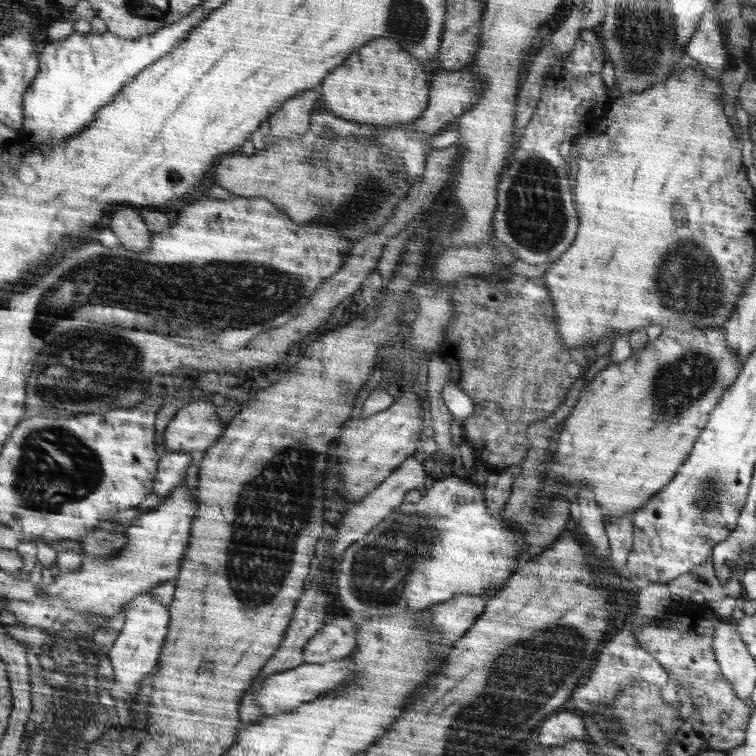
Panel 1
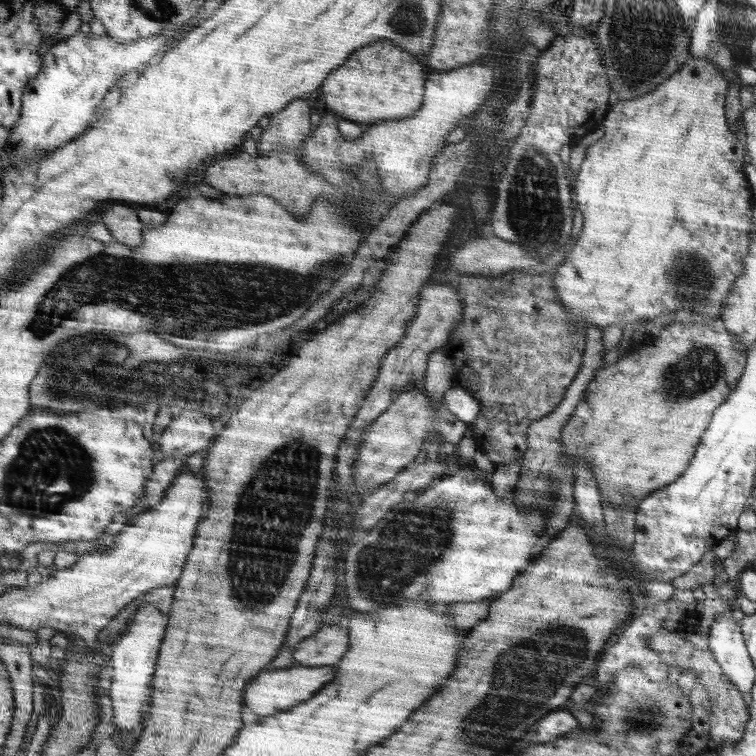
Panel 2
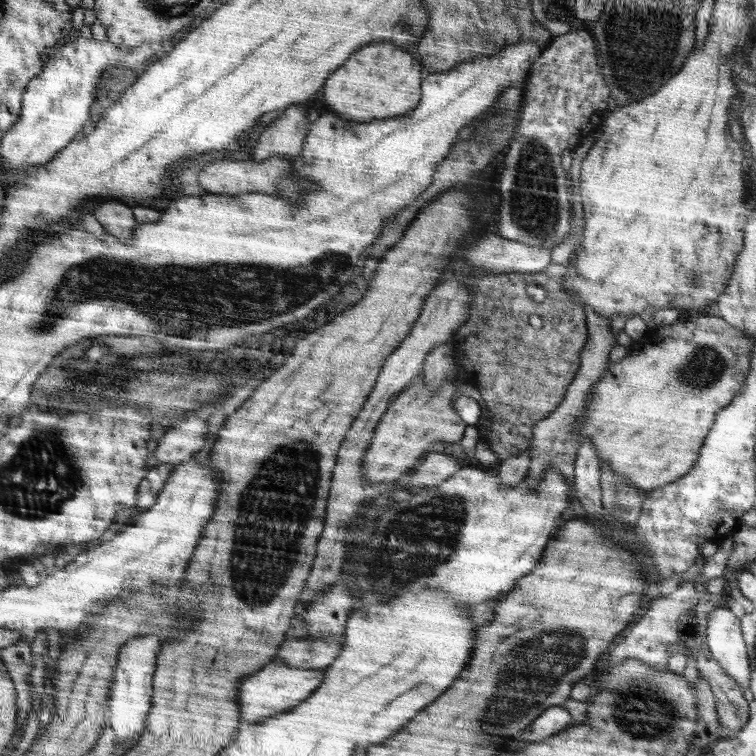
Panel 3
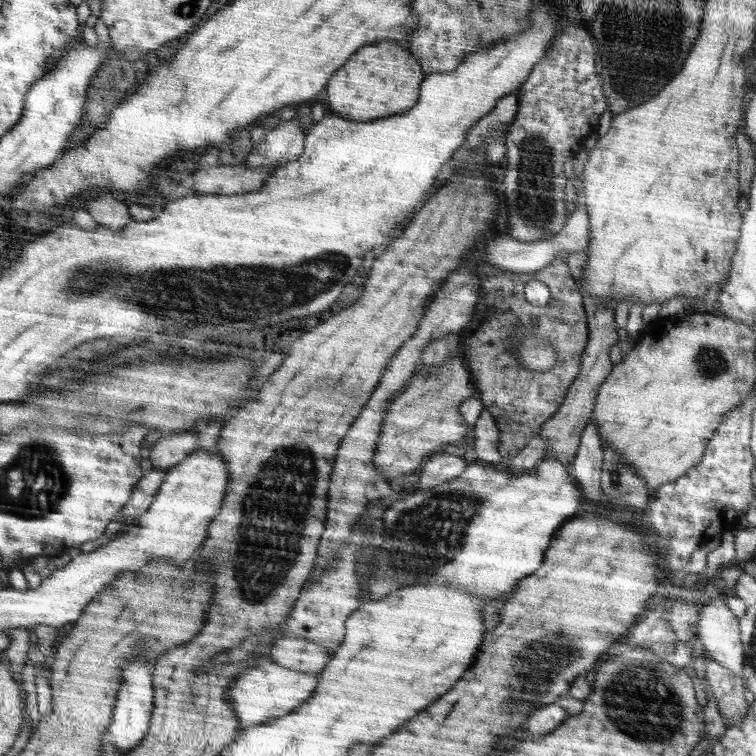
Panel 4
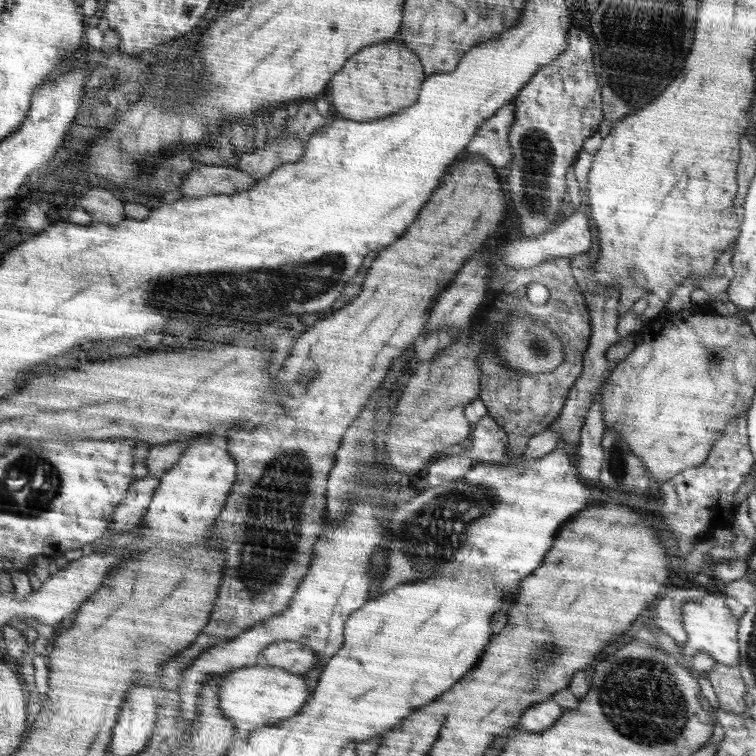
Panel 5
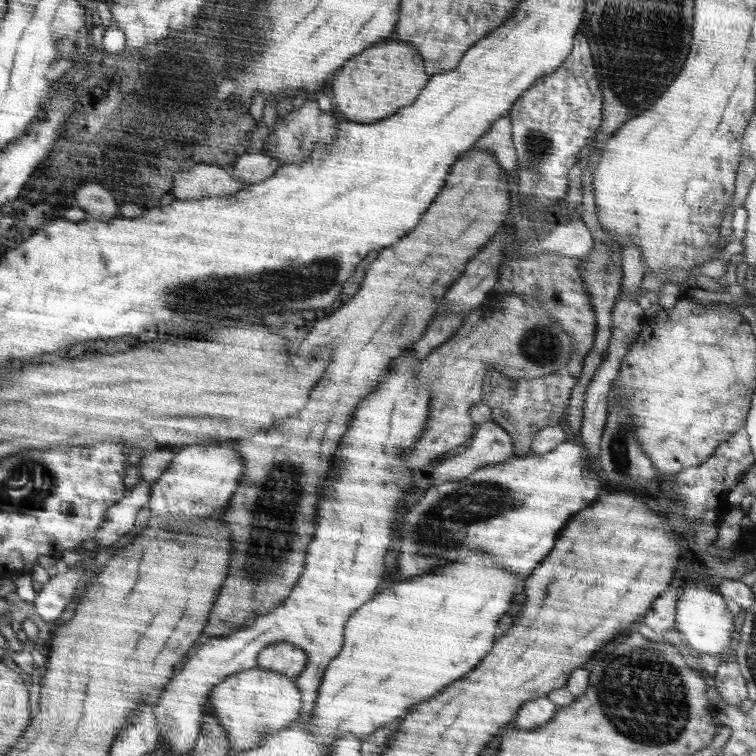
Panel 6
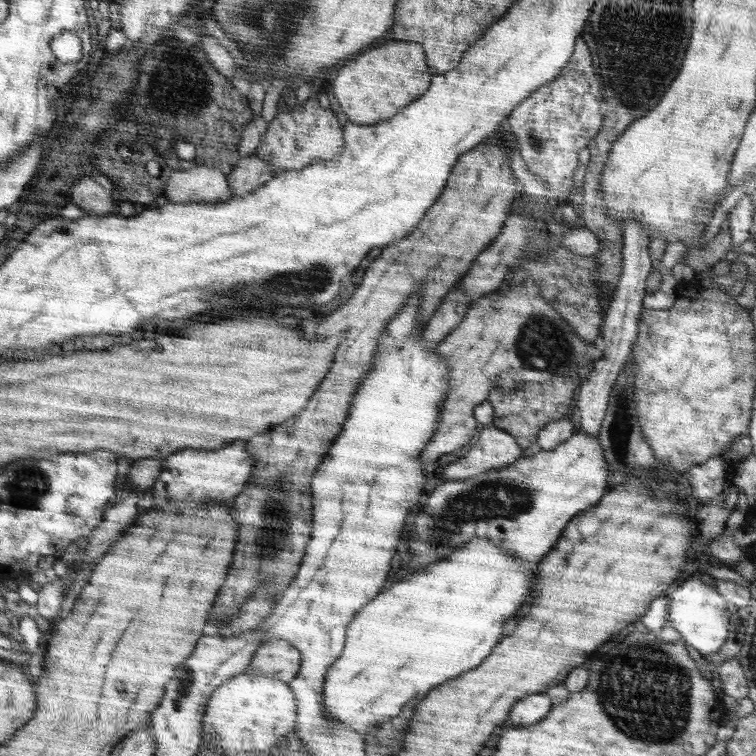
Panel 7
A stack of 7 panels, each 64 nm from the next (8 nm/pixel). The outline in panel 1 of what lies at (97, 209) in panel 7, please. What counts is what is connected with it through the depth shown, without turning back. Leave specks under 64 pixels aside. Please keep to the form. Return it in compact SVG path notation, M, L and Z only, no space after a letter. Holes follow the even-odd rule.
M132 210L114 212L110 218L110 230L120 238L120 242L134 250L136 254L148 250L152 246L152 232L146 222Z

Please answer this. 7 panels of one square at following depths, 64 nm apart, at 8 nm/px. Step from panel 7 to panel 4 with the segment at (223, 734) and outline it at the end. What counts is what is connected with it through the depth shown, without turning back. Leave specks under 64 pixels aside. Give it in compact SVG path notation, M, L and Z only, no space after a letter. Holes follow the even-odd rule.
M265 661L236 676L234 683L230 684L229 692L226 692L226 700L229 700L233 706L235 716L239 718L240 727L244 729L244 727L272 722L274 719L290 714L310 698L318 687L318 680L321 680L320 673L295 671L274 662Z

